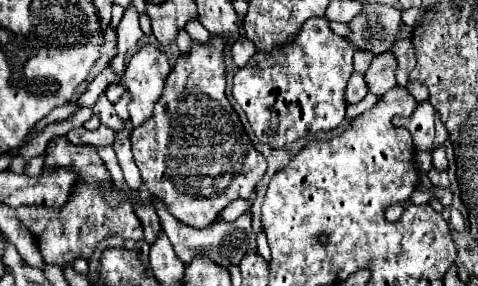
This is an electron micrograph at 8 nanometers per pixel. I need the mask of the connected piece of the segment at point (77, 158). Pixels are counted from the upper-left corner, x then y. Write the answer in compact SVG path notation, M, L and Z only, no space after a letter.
M58 136L56 140L52 140L48 144L44 158L46 158L44 170L42 170L44 174L54 172L58 168L68 168L76 174L76 184L72 186L72 192L64 206L44 208L42 204L30 204L30 206L16 208L18 220L38 238L36 242L42 252L42 258L48 260L46 264L62 266L62 264L72 264L72 260L78 256L90 258L96 244L108 234L120 234L120 236L132 238L132 240L144 238L142 224L136 218L136 214L132 212L132 204L120 202L116 208L112 208L110 202L106 200L106 188L110 190L114 184L112 184L106 164L98 156L96 146L72 144L64 136Z

